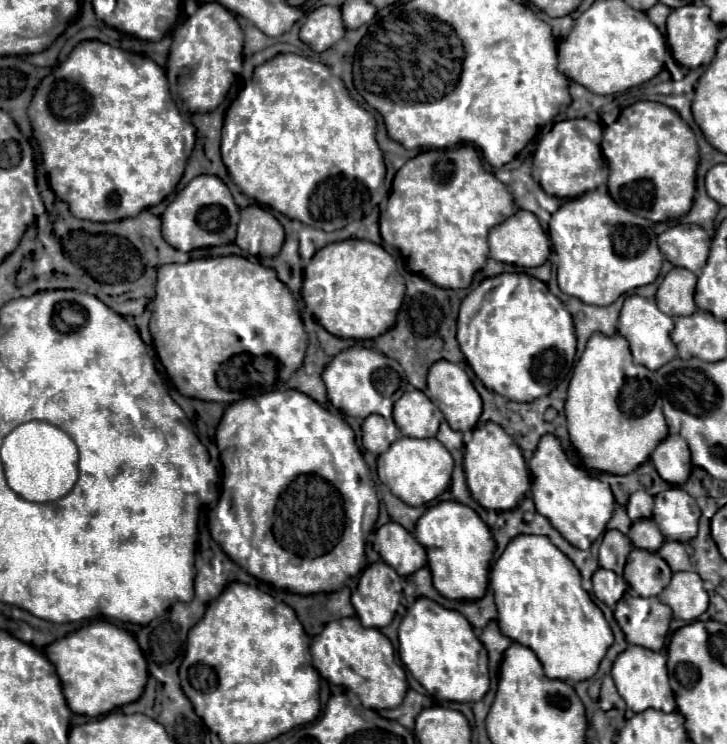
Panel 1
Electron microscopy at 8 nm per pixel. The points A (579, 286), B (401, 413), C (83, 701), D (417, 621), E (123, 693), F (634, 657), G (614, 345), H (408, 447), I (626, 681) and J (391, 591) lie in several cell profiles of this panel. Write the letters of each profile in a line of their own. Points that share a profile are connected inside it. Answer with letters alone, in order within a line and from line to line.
A
B
C E
D
F I
G
H
J

